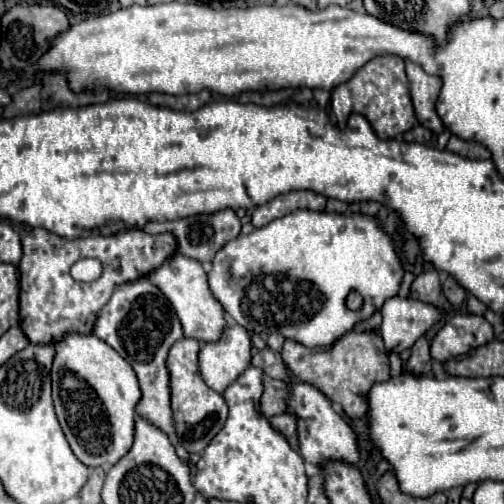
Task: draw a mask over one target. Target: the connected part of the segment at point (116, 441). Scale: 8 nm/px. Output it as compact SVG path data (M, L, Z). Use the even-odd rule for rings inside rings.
M72 333L56 343L52 399L64 435L84 465L116 465L132 449L136 405L142 399L138 377L134 369L96 335Z

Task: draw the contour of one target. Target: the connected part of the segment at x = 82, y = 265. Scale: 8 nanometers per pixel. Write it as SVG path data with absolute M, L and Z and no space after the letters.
M80 259L72 265L72 277L76 281L94 281L102 273L102 265L96 259Z

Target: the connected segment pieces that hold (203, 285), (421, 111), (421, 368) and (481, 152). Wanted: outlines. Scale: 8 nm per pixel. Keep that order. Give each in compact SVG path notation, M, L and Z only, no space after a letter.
M174 253L174 257L168 259L160 269L150 273L148 279L168 297L168 301L176 309L176 315L184 329L184 337L196 339L200 343L212 343L222 337L226 329L224 307L212 295L208 287L208 275L198 261L192 261L180 253Z
M406 61L406 75L410 81L410 93L412 93L412 103L416 109L418 123L434 133L444 131L444 123L440 121L434 103L438 99L442 81L436 75L428 75L420 65Z
M420 337L414 343L412 355L410 355L406 367L414 375L428 375L432 371L432 357L430 357L430 341L428 341L428 337Z
M456 135L450 137L446 149L460 155L460 157L468 157L468 159L488 159L490 157L490 151L484 145L474 143L474 141L464 141Z

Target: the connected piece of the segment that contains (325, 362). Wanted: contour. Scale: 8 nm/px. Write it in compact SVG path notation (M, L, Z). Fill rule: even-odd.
M368 331L348 333L328 351L314 351L296 341L286 341L282 349L282 359L294 377L314 385L330 401L340 403L350 419L364 417L368 413L368 391L372 389L372 385L390 379L390 361L382 337L378 333Z

